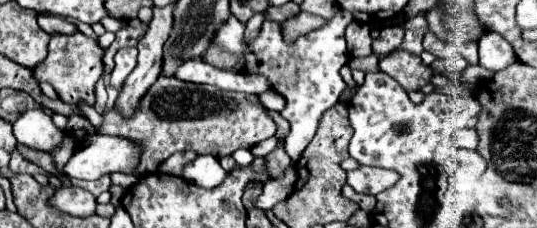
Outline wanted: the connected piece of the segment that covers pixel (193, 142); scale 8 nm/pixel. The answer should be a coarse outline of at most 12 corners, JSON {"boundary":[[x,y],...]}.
{"boundary":[[160,77],[132,119],[136,175],[192,149],[216,159],[274,137],[256,95]]}

